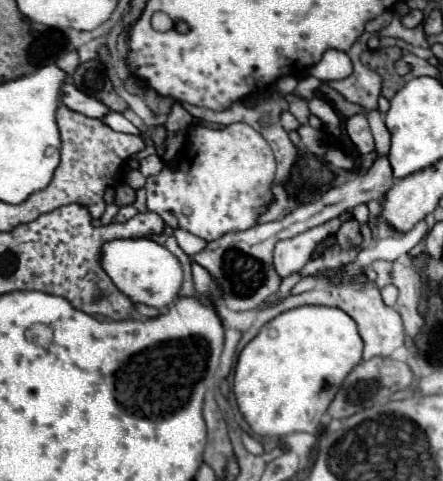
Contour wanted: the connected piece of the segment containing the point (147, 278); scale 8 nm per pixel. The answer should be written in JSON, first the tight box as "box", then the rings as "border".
{"box":[102,239,182,309],"border":[[[114,239],[102,245],[102,269],[108,273],[112,283],[134,303],[144,303],[148,307],[164,309],[168,307],[180,291],[182,285],[182,267],[176,255],[172,255],[164,245],[148,239]]]}

